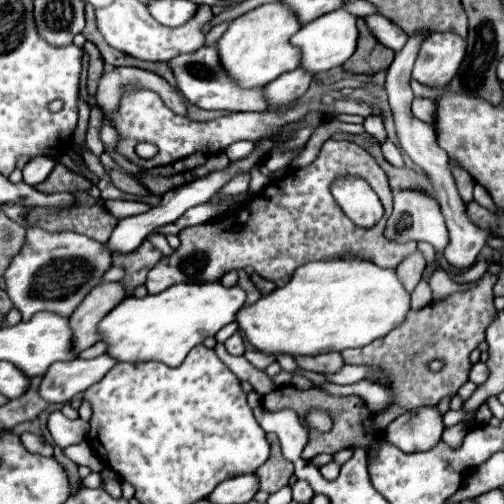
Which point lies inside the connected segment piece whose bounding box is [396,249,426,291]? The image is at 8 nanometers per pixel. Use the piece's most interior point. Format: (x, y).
(410, 269)

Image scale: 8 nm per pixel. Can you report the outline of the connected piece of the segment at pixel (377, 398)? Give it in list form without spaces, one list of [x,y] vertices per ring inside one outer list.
[[[358,381],[352,385],[334,385],[334,383],[322,383],[322,385],[314,385],[324,389],[330,395],[360,395],[360,399],[364,401],[364,405],[368,407],[370,413],[378,413],[384,411],[390,403],[390,391],[378,383],[372,381]]]

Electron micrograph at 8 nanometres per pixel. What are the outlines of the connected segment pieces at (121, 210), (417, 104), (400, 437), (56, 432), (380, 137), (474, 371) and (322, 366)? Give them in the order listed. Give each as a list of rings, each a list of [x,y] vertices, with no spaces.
[[[106,201],[106,207],[112,215],[116,215],[118,219],[130,217],[130,215],[140,215],[144,211],[148,211],[148,205],[144,203],[136,203],[136,201]]]
[[[414,97],[414,101],[412,101],[412,115],[423,122],[433,122],[436,117],[436,109],[437,101],[434,99]]]
[[[436,407],[402,413],[384,431],[384,439],[404,453],[430,451],[442,439],[442,415]]]
[[[52,411],[48,415],[48,431],[58,447],[68,447],[74,443],[82,443],[88,433],[88,423],[82,419],[66,419],[60,411]]]
[[[370,115],[370,117],[364,119],[364,131],[368,135],[372,135],[378,143],[386,141],[386,131],[384,131],[384,125],[382,125],[382,117],[378,117],[378,115]]]
[[[479,361],[472,366],[469,373],[469,380],[479,386],[487,380],[488,376],[489,371],[487,365]]]
[[[338,351],[322,353],[320,357],[294,357],[294,359],[296,359],[298,367],[314,371],[314,373],[336,373],[344,365]]]

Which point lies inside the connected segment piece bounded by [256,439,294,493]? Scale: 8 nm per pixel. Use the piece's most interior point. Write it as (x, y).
(274, 474)

